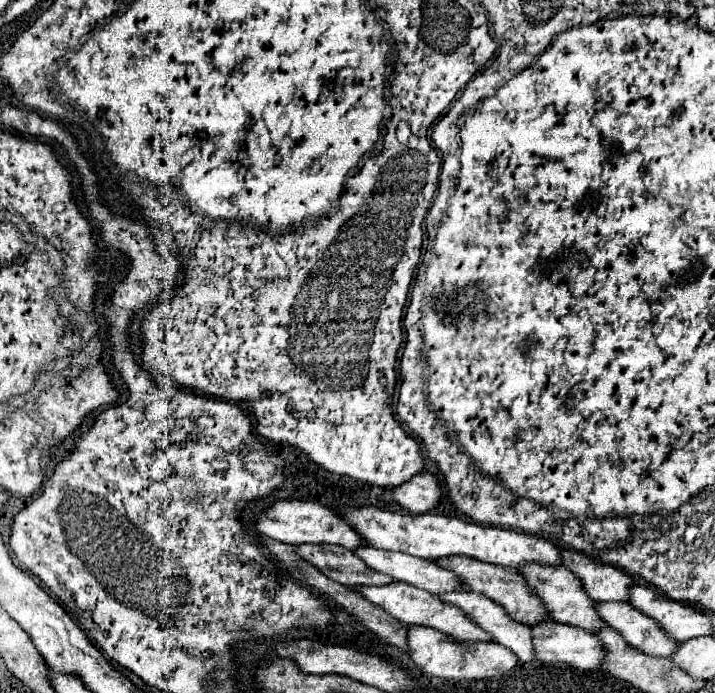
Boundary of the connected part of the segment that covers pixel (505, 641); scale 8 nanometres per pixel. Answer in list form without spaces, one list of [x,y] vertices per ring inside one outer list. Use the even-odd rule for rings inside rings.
[[[461,590],[437,594],[437,598],[445,600],[445,604],[455,604],[455,608],[461,608],[465,616],[489,632],[497,644],[509,648],[519,658],[519,662],[529,662],[533,658],[529,626],[511,620],[507,612],[487,596]]]

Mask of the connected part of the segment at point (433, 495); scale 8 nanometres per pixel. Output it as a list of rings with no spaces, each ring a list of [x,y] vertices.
[[[417,474],[393,488],[393,500],[411,514],[429,512],[441,498],[441,486],[433,474]]]

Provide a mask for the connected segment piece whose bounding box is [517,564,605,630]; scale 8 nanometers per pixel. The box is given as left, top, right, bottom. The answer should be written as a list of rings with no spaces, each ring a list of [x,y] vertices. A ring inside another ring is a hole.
[[[521,564],[521,568],[517,568],[517,570],[525,576],[525,580],[529,580],[529,588],[533,588],[533,592],[537,592],[537,596],[541,596],[541,602],[545,604],[545,608],[549,608],[549,618],[553,622],[579,626],[583,630],[595,630],[595,628],[605,626],[595,612],[595,602],[583,592],[581,582],[567,568],[561,568],[561,566],[541,568],[541,564],[535,564],[535,566]]]

